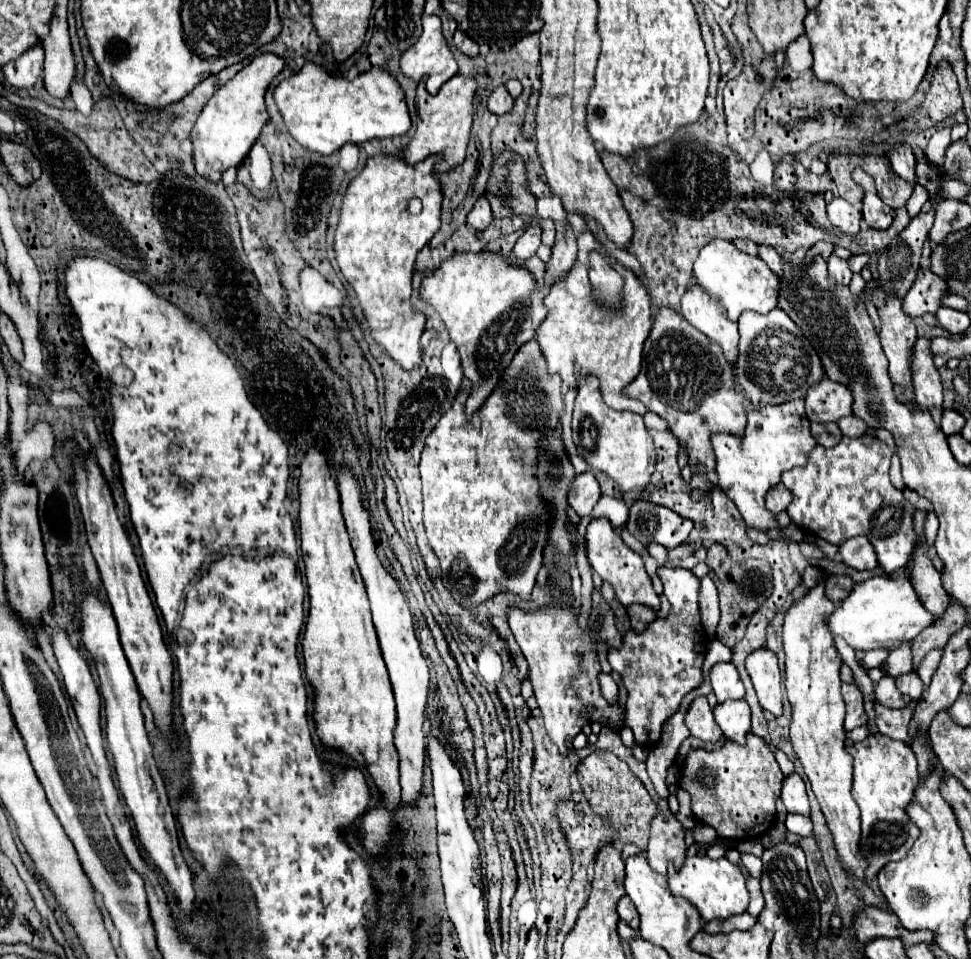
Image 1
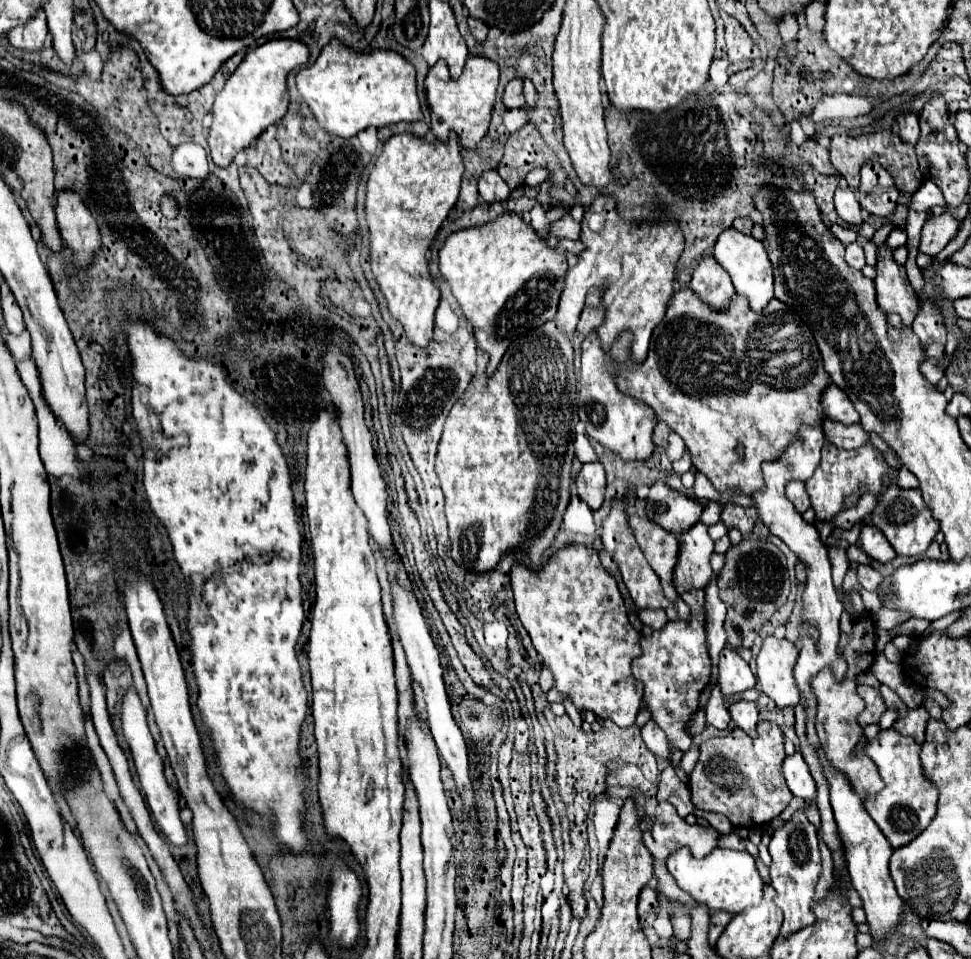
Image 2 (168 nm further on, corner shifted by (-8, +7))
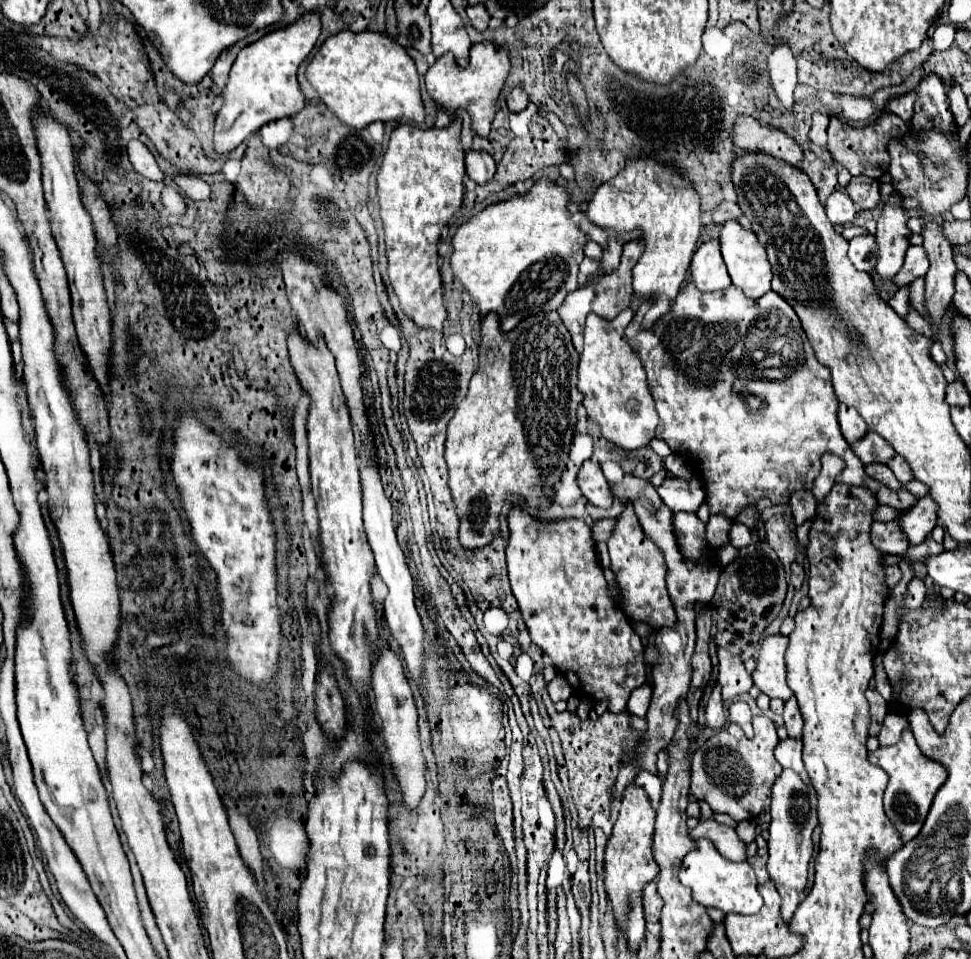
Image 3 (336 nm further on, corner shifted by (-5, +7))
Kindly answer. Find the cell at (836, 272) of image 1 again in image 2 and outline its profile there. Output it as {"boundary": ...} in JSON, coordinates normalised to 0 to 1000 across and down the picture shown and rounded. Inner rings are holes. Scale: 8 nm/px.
{"boundary":[[[875,253],[873,258],[871,258],[871,274],[875,276],[875,278],[880,278],[880,281],[888,281],[890,276],[892,276],[892,272],[890,272],[890,262],[888,262],[888,255],[886,253]]]}

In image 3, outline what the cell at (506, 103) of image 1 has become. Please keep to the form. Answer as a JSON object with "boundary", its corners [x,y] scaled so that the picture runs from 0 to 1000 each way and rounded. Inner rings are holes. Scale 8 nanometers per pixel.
{"boundary":[[[530,91],[522,103],[522,109],[524,109],[524,116],[526,118],[535,118],[543,112],[545,103],[543,103],[543,97],[537,93],[537,91]]]}

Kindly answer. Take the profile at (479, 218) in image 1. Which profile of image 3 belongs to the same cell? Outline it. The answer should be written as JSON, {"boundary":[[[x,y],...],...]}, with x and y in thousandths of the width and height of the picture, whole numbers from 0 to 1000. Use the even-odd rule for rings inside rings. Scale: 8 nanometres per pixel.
{"boundary":[[[481,157],[479,172],[489,191],[502,191],[510,182],[510,166],[502,157]]]}

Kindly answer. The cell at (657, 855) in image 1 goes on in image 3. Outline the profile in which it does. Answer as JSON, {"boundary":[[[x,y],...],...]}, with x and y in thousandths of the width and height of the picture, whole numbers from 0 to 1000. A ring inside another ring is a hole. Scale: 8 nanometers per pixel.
{"boundary":[[[726,854],[722,856],[714,867],[712,867],[714,875],[720,873],[728,873],[736,879],[738,887],[753,896],[753,898],[769,898],[769,889],[767,889],[767,879],[759,873],[759,867],[755,862],[743,860],[736,854]]]}

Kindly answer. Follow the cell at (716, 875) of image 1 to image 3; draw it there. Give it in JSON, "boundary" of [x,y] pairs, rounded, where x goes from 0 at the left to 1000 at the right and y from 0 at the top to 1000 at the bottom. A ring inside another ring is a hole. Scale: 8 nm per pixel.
{"boundary":[[[720,875],[718,883],[712,885],[701,902],[699,919],[705,925],[712,925],[714,937],[720,944],[743,948],[745,952],[763,952],[763,954],[775,954],[784,948],[786,937],[780,929],[780,917],[771,900],[757,900],[740,892],[730,875]]]}

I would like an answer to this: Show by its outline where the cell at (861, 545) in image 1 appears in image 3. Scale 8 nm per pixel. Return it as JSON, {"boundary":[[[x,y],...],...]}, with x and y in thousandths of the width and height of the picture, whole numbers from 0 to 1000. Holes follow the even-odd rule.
{"boundary":[[[901,543],[899,552],[897,552],[897,562],[899,562],[899,568],[907,577],[932,579],[936,572],[936,562],[932,562],[932,556],[928,554],[928,550],[924,550],[922,543],[918,543],[918,545]]]}

